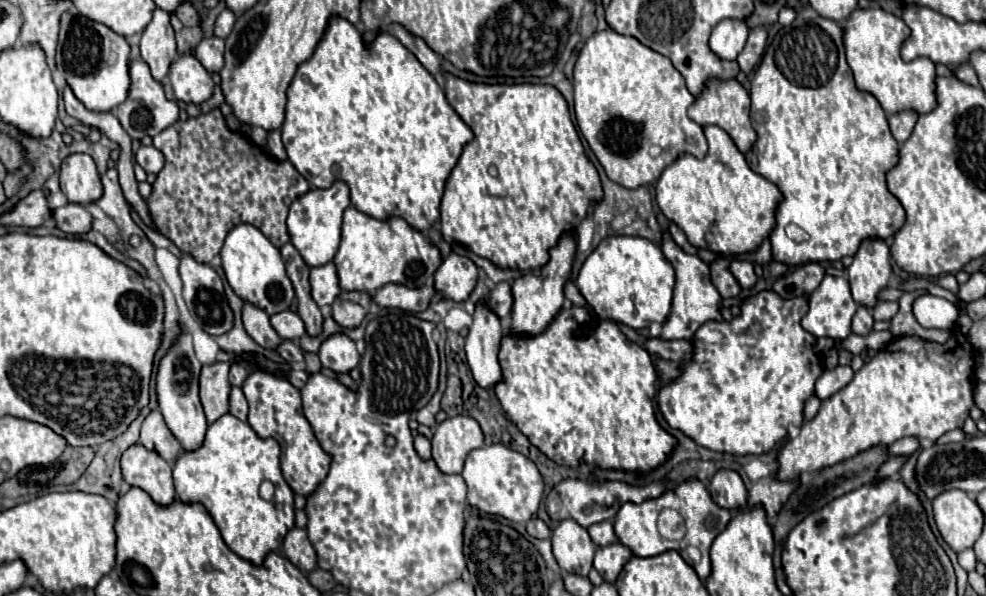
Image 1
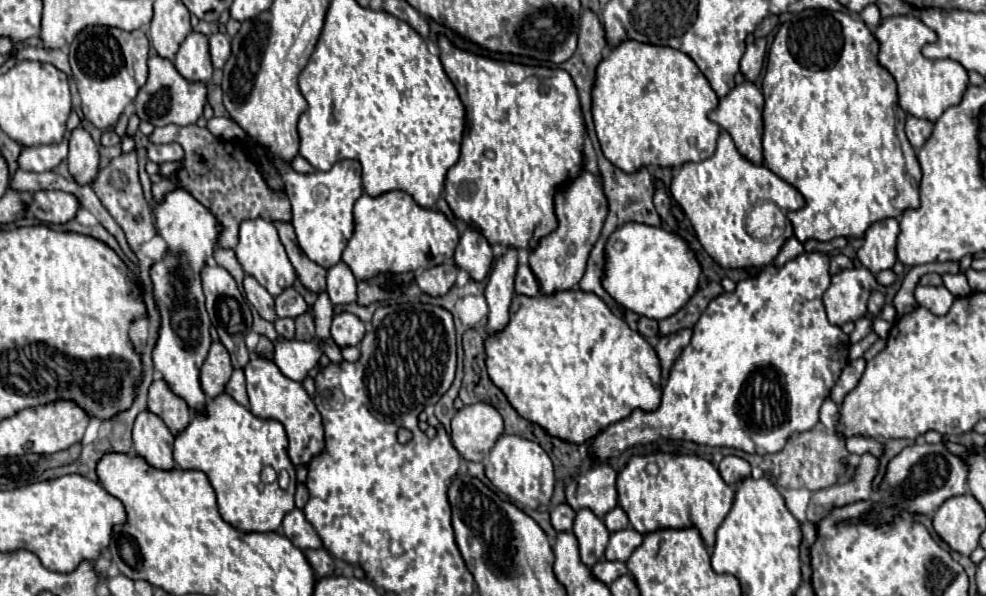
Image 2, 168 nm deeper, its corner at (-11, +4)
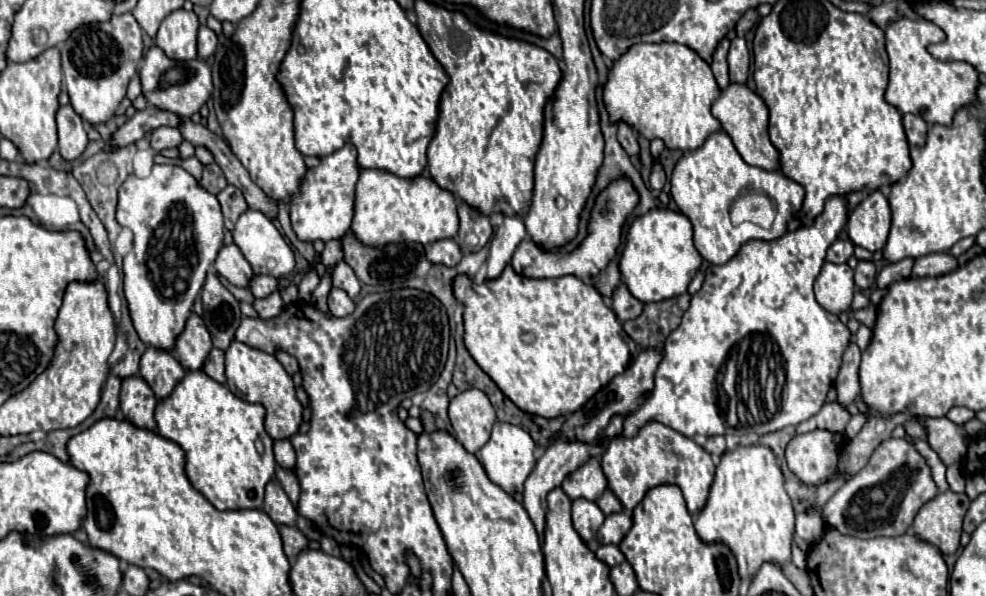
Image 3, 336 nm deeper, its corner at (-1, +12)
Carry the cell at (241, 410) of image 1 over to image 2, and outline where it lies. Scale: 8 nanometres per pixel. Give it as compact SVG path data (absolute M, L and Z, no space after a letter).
M235 370L235 372L233 372L233 376L231 376L231 380L229 380L225 392L227 392L233 400L237 400L241 406L249 406L249 398L247 398L247 390L245 390L245 374L243 374L243 370Z

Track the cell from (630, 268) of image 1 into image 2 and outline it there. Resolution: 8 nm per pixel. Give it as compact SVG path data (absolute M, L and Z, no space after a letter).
M625 224L619 226L605 244L603 288L623 308L653 320L675 314L695 294L701 266L687 242L665 228Z

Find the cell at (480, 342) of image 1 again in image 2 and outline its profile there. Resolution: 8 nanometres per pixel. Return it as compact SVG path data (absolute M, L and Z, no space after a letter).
M509 248L505 256L497 258L487 288L485 300L489 304L489 318L487 318L487 334L499 332L509 324L509 308L513 302L513 278L517 270L517 250Z

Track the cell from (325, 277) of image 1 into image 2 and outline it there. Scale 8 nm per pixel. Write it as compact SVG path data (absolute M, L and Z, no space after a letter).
M345 262L327 270L327 294L333 304L351 304L357 300L357 280Z

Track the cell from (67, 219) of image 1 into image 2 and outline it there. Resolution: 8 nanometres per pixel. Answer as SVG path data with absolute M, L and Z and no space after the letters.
M37 192L27 208L43 222L49 222L49 224L65 224L65 222L71 222L79 208L81 208L81 202L73 196L73 194L67 194L67 192Z

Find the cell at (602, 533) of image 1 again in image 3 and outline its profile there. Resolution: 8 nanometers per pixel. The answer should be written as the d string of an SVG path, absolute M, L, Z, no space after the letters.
M607 488L605 492L603 492L603 496L597 500L597 504L599 504L599 508L605 512L605 514L613 514L613 512L623 512L623 506L621 506L621 502L619 502L619 498Z

